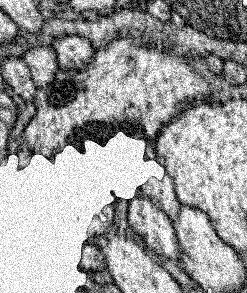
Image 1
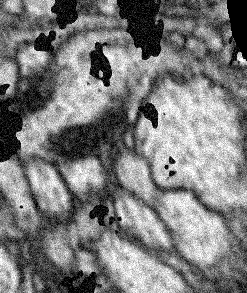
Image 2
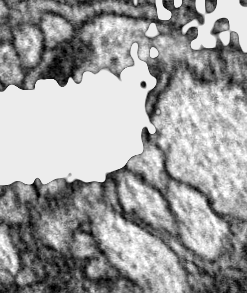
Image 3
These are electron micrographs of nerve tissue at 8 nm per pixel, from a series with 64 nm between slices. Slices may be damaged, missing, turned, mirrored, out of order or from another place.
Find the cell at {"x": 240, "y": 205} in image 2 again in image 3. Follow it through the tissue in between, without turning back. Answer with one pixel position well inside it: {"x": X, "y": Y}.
{"x": 209, "y": 134}

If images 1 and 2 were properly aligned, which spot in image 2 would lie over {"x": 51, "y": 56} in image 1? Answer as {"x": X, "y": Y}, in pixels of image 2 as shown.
{"x": 15, "y": 69}

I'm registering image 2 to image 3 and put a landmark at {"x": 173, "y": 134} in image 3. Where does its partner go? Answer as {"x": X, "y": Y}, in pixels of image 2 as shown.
{"x": 156, "y": 136}

